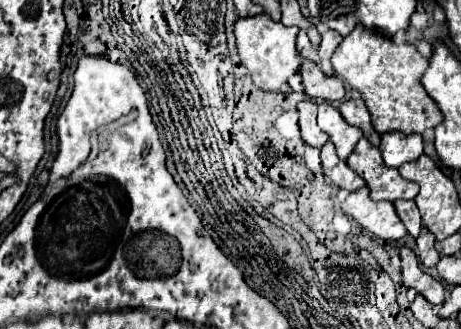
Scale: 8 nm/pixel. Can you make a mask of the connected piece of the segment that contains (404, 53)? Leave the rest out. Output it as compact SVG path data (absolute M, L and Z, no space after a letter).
M358 24L338 44L332 56L332 66L342 80L362 94L362 100L372 114L372 124L380 134L396 130L404 134L422 134L426 128L434 128L442 122L442 112L420 84L428 60L414 44L404 42L398 46L388 36L376 34L364 24Z

